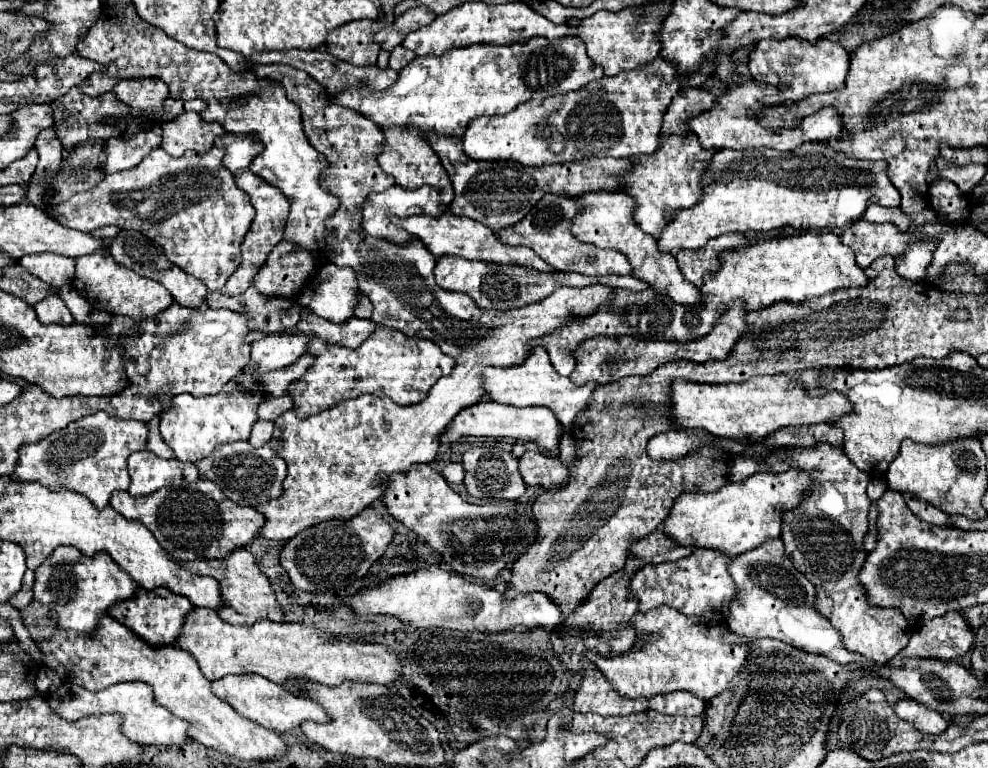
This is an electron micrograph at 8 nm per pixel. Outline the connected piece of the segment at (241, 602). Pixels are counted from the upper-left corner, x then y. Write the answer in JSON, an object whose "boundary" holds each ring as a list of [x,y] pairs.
{"boundary":[[[235,549],[235,553],[223,559],[195,559],[195,561],[179,561],[179,563],[185,565],[191,573],[209,575],[219,581],[219,591],[223,593],[223,609],[219,609],[217,613],[219,617],[223,617],[223,621],[243,627],[251,627],[261,619],[285,621],[285,615],[277,605],[269,579],[259,571],[255,557],[247,549]]]}

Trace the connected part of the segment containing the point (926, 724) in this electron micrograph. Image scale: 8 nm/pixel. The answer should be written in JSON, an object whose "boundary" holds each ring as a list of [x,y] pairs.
{"boundary":[[[901,699],[895,703],[895,715],[903,721],[909,721],[913,727],[917,727],[921,733],[933,733],[939,735],[947,729],[947,721],[941,717],[941,713],[927,709],[925,705],[917,703],[915,699]]]}

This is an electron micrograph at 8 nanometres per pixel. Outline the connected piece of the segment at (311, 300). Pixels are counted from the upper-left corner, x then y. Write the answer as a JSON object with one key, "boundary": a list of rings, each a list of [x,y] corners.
{"boundary":[[[325,265],[319,269],[317,277],[305,285],[297,301],[331,323],[345,323],[353,317],[357,295],[359,289],[353,269]]]}

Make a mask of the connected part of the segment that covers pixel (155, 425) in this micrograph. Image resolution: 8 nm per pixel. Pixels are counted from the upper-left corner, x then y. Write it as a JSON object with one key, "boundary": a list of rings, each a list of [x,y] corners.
{"boundary":[[[155,415],[151,421],[149,421],[149,439],[147,439],[147,449],[153,451],[157,457],[163,457],[163,459],[171,459],[173,453],[171,453],[171,447],[161,439],[159,435],[159,417]]]}

